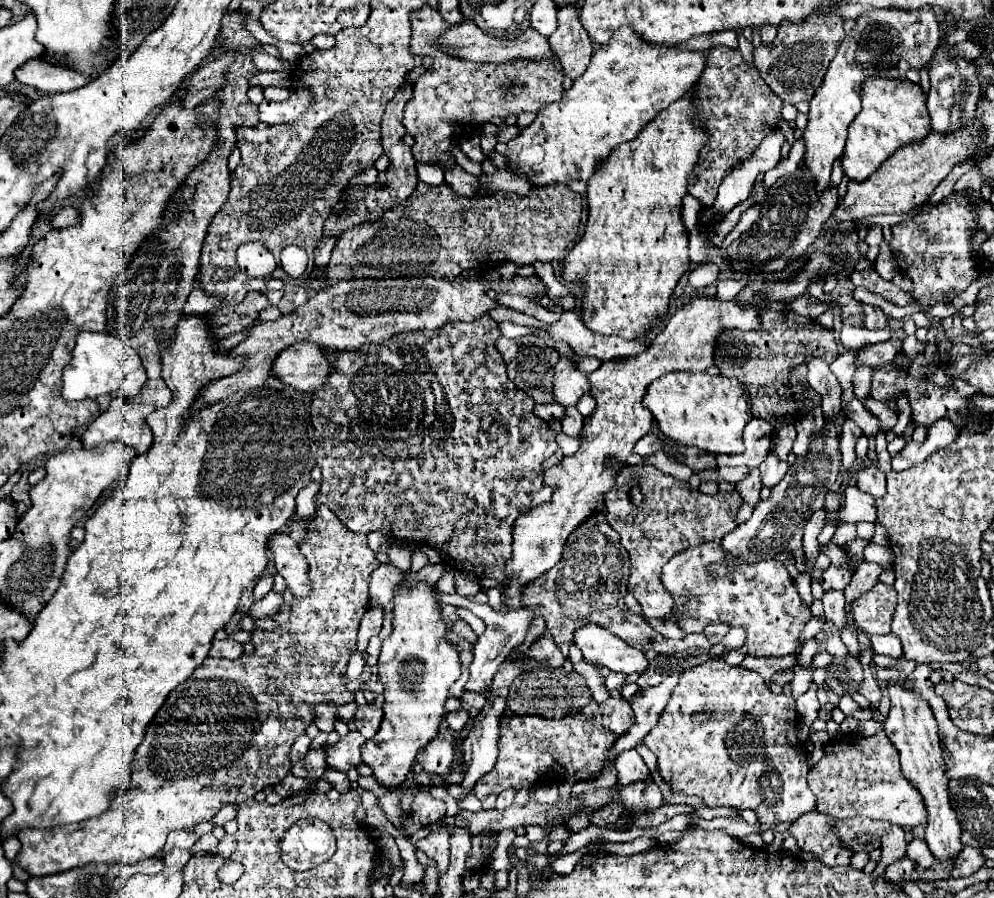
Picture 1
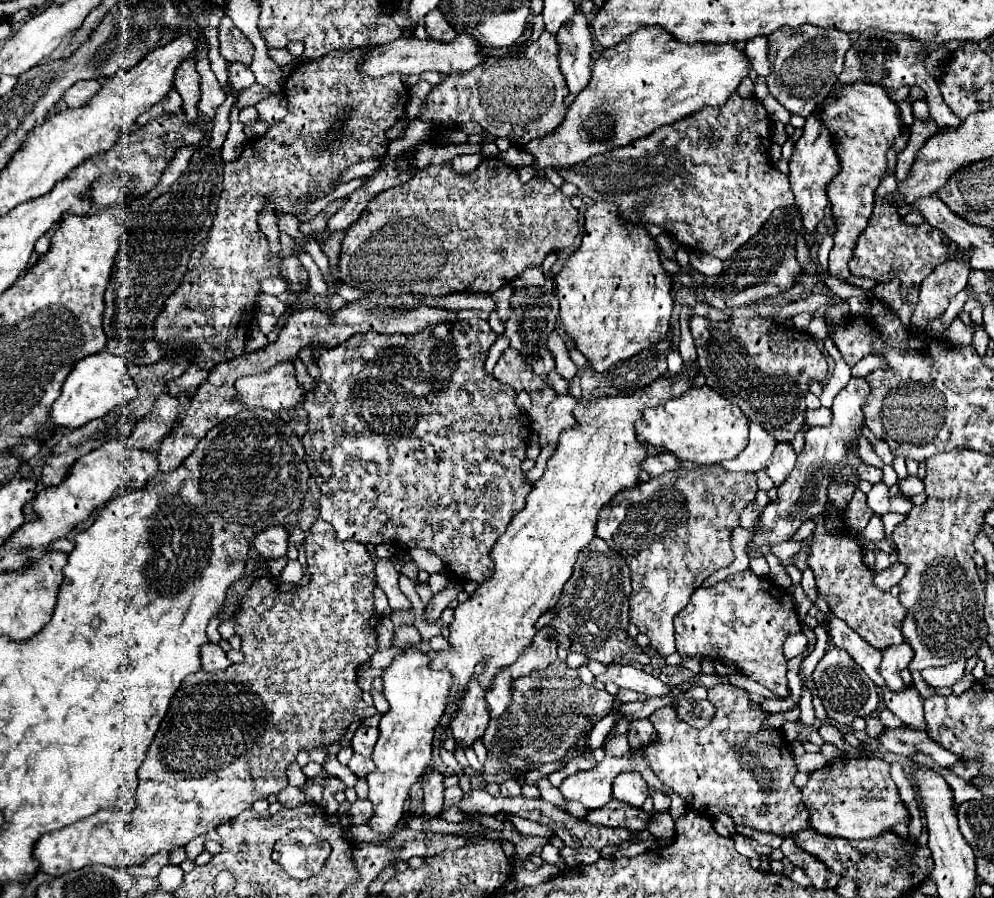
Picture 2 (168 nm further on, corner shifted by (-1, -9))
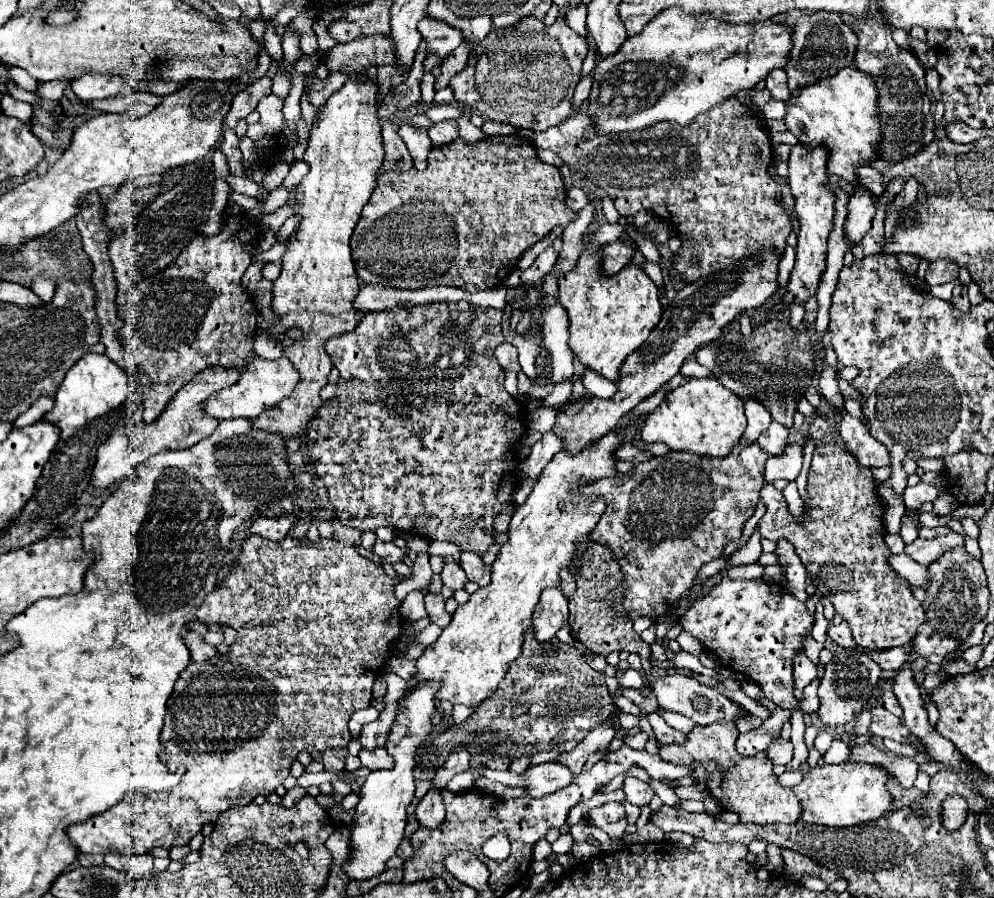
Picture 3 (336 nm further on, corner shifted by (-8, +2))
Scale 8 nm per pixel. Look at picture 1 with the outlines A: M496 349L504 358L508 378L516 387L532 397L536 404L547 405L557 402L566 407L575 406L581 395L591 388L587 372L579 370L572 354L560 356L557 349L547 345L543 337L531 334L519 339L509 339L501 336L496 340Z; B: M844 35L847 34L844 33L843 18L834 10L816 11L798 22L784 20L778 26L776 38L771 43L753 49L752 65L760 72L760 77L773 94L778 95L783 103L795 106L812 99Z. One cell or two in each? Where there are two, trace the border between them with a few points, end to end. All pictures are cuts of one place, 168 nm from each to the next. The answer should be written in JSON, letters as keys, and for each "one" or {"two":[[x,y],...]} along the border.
{"A":{"two":[[560,356],[553,367],[553,394],[556,401]]},"B":"one"}

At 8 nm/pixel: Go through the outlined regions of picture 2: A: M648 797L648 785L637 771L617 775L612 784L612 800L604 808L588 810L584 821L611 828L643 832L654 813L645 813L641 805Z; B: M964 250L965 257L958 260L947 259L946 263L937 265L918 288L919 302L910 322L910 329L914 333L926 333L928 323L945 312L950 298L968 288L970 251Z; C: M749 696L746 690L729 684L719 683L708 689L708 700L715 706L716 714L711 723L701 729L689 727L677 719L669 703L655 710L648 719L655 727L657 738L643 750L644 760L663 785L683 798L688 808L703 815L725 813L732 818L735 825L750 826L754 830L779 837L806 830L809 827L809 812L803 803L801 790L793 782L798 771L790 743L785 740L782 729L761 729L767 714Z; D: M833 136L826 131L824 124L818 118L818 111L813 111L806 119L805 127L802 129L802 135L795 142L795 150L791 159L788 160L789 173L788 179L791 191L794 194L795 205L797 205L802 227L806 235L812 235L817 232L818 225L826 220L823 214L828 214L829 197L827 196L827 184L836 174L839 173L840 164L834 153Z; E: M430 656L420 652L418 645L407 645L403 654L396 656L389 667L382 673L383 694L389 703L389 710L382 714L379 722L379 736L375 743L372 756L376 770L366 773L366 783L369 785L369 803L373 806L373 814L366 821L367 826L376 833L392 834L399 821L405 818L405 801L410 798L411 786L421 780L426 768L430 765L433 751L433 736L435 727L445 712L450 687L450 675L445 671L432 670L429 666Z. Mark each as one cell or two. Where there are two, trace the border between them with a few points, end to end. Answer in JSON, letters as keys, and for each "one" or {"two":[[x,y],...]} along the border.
{"A":{"two":[[612,799],[626,803],[640,808]]},"B":"one","C":"one","D":"one","E":"one"}

